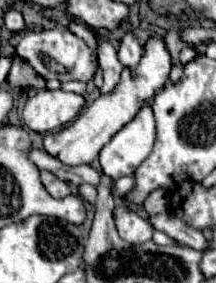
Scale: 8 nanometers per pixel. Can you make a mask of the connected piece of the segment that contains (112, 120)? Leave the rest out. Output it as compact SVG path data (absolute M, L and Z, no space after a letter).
M148 38L144 44L144 54L140 58L138 68L136 70L124 68L122 76L120 76L120 84L112 92L98 96L68 128L64 128L56 134L46 134L44 150L48 154L52 154L54 158L58 158L66 166L90 164L92 160L98 158L100 148L136 116L136 112L142 108L142 104L148 102L150 98L154 98L154 94L160 88L164 88L170 68L172 68L172 60L170 60L170 52L168 52L164 40Z

